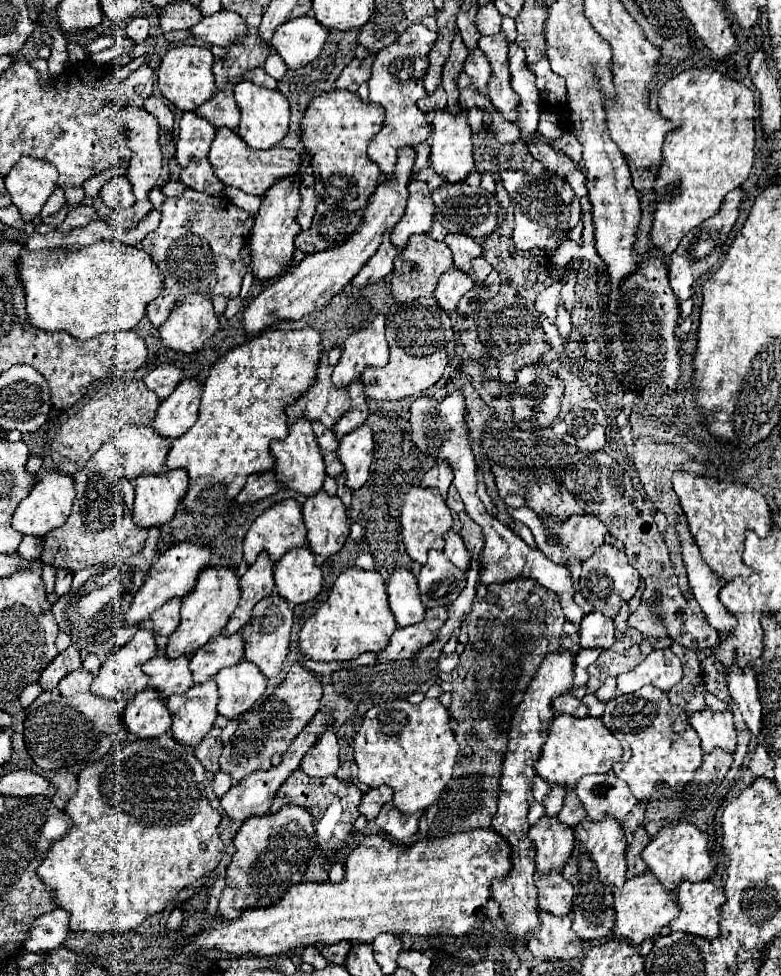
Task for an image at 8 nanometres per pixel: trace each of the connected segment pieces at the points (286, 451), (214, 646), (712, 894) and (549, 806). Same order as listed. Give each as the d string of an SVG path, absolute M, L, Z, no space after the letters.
M299 417L297 421L293 421L289 425L287 437L271 443L271 453L275 455L275 471L279 475L279 481L283 481L287 487L295 489L297 493L301 493L305 497L315 495L323 487L325 463L321 457L321 447L317 445L315 433L313 433L307 417Z
M237 631L233 635L221 633L213 641L203 645L201 649L197 649L197 653L193 653L189 669L193 673L193 681L201 683L201 681L207 681L209 677L213 677L223 667L231 667L231 665L239 663L241 659L243 659L241 631Z
M711 881L681 883L677 889L679 915L669 923L671 931L685 931L715 939L721 933L721 907L725 903L723 889Z
M561 785L551 787L551 793L547 795L547 799L545 799L545 803L543 803L543 805L545 805L545 817L557 817L557 815L559 815L559 811L561 811L561 807L563 807L565 793L567 793L567 789L561 787Z

